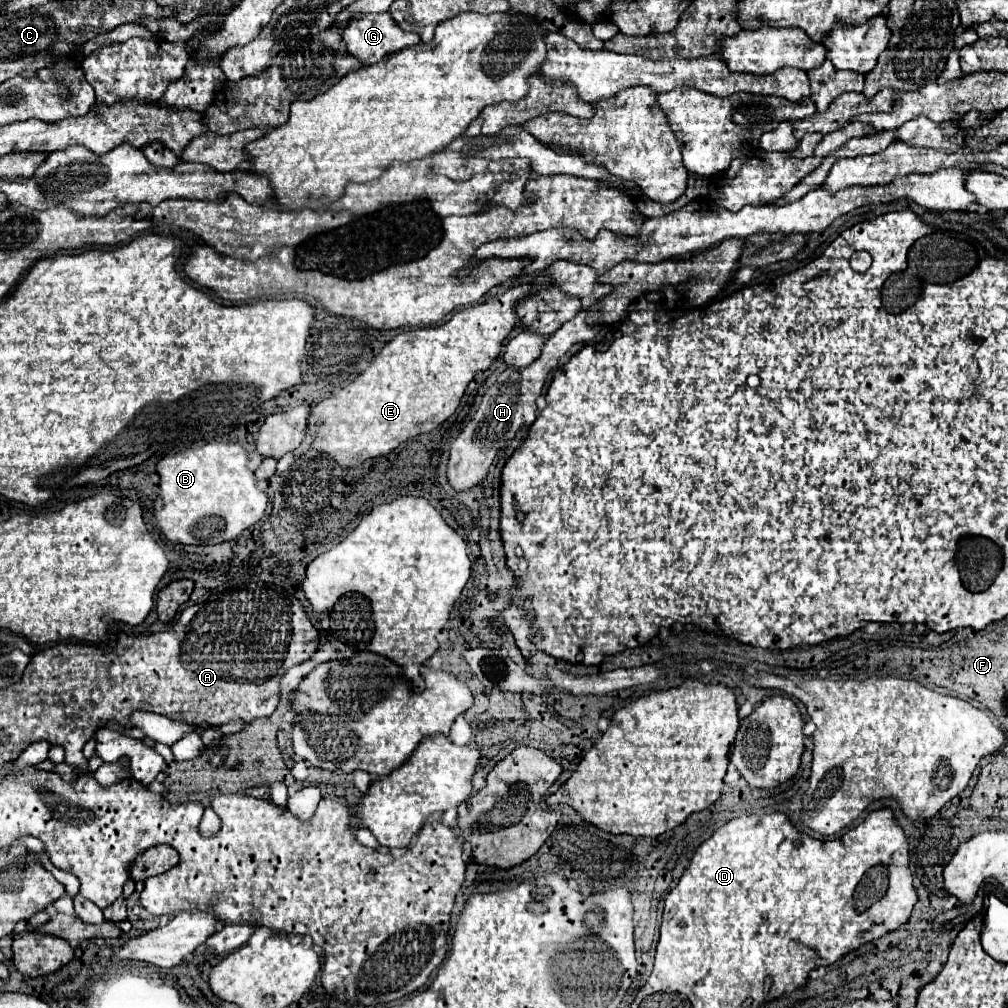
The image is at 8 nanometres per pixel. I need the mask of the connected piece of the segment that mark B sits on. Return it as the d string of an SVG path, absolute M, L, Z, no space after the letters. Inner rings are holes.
M214 441L194 450L164 456L158 466L160 494L154 500L156 526L170 542L222 544L254 526L268 506L266 494L256 486L248 468L246 450L233 442Z

